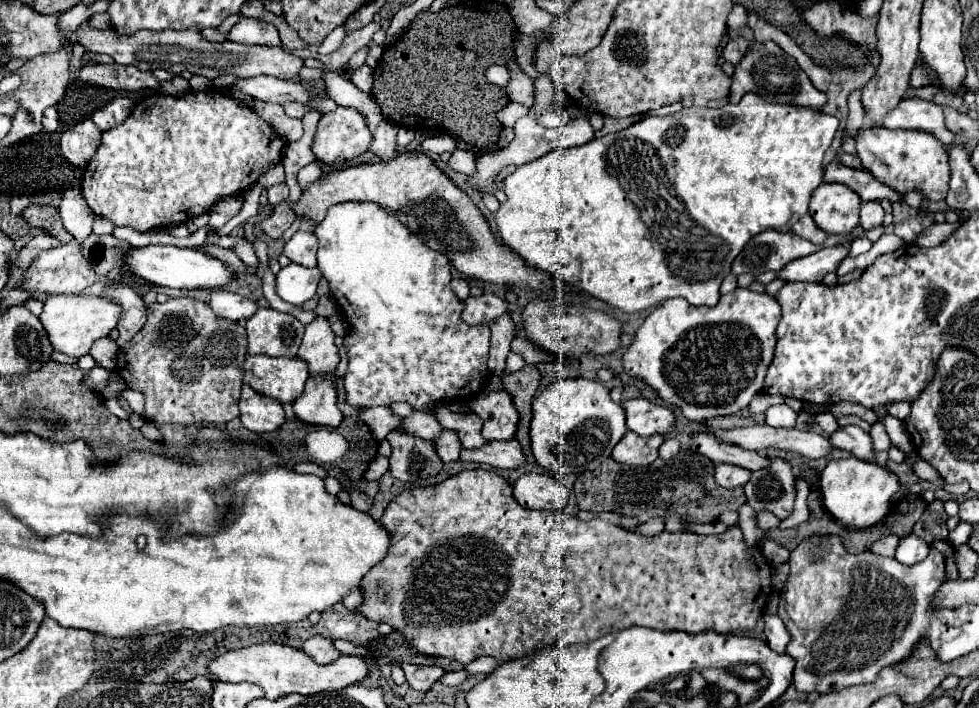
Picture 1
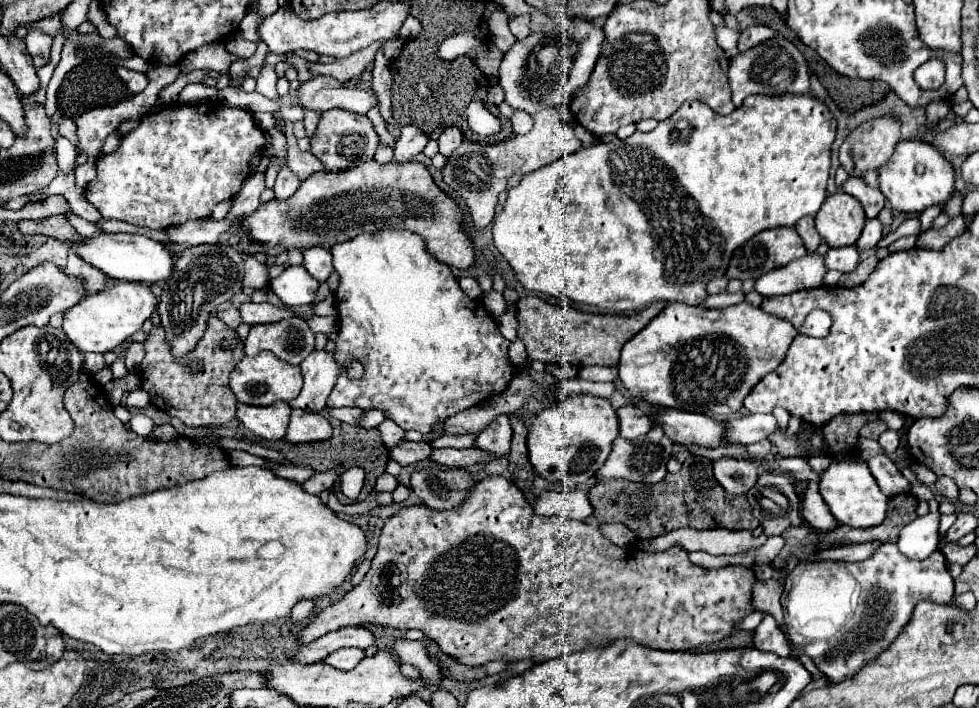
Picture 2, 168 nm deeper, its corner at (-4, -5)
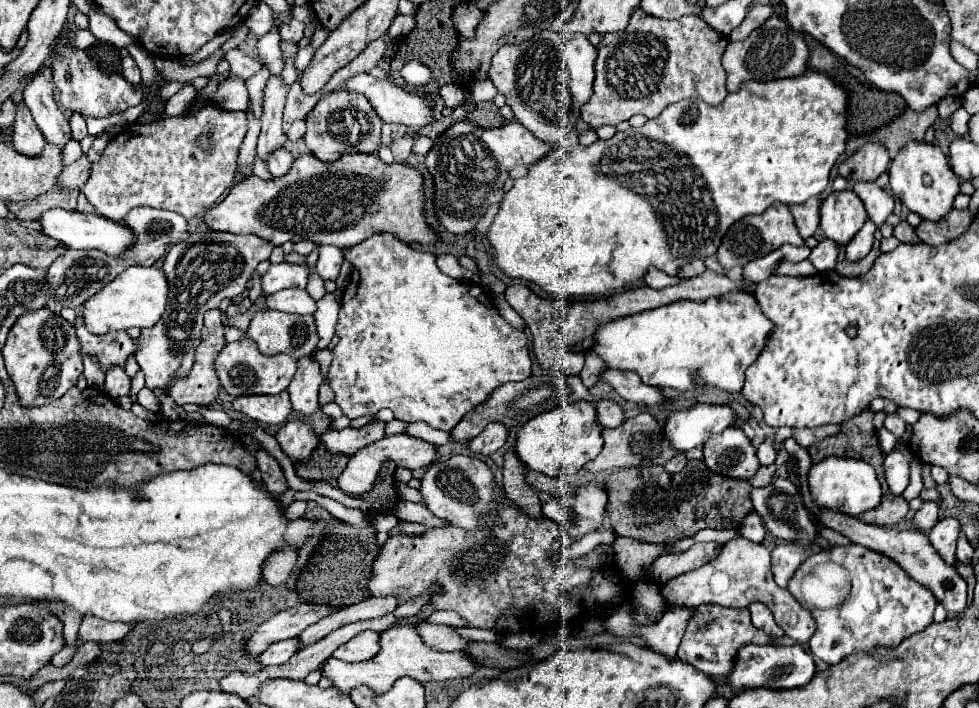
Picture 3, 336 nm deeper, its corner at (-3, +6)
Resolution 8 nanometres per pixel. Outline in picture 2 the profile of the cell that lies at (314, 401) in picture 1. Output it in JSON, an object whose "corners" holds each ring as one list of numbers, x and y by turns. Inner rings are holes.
{"corners":[[299,408,291,410,291,422,285,440,289,442,317,442,331,438,333,428,325,416,319,412,301,412]]}

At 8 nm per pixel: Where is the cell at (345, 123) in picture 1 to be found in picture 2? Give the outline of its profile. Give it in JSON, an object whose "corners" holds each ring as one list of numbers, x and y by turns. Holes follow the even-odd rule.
{"corners":[[329,110,321,114,317,132,311,140,311,152,325,164,329,172,337,172,337,170,345,170,361,162,373,160,377,144,379,144,379,136,375,134,373,124,367,116,353,114,353,112,341,112,341,110]]}

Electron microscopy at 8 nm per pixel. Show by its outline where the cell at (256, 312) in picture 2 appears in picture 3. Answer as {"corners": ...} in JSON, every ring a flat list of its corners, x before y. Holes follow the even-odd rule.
{"corners":[[282,289,274,293,272,297,264,299,268,309,284,311,284,313,302,313,302,315,314,315,316,301,308,295,306,289]]}

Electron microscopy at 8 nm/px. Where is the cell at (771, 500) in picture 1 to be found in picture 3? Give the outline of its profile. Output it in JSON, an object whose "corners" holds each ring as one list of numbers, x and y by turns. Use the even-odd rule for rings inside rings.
{"corners":[[774,479,768,487,752,489,750,497,752,497,754,509,760,513,760,517,764,519,766,529,774,537,784,539,784,541,792,541,792,543,798,543,798,545,808,545,808,547,814,543,816,527,814,527,814,523,810,519,810,513,804,505,802,493,794,483,790,483,788,479]]}

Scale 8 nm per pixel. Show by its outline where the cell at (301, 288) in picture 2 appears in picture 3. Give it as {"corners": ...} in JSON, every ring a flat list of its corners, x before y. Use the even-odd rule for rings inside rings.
{"corners":[[288,263,270,265,268,271,262,275,262,295,268,297,288,287,306,287,306,281,308,281,306,265,288,265]]}

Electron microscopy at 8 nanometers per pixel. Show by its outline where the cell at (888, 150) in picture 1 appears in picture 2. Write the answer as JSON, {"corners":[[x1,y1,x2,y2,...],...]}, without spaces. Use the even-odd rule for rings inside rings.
{"corners":[[901,140,885,168,877,170,879,190,885,194,889,206,897,212,919,214,929,206,943,204,955,192,953,164,939,154,937,148,923,140]]}

